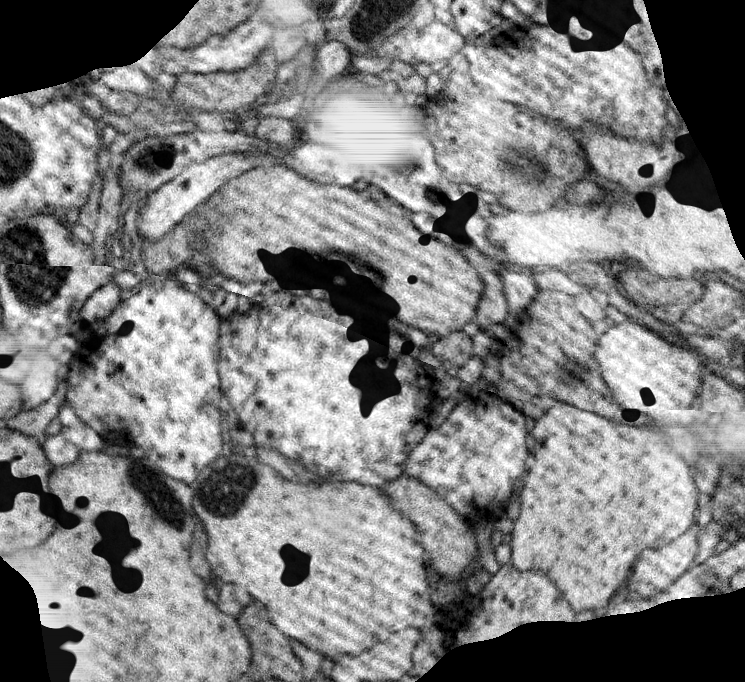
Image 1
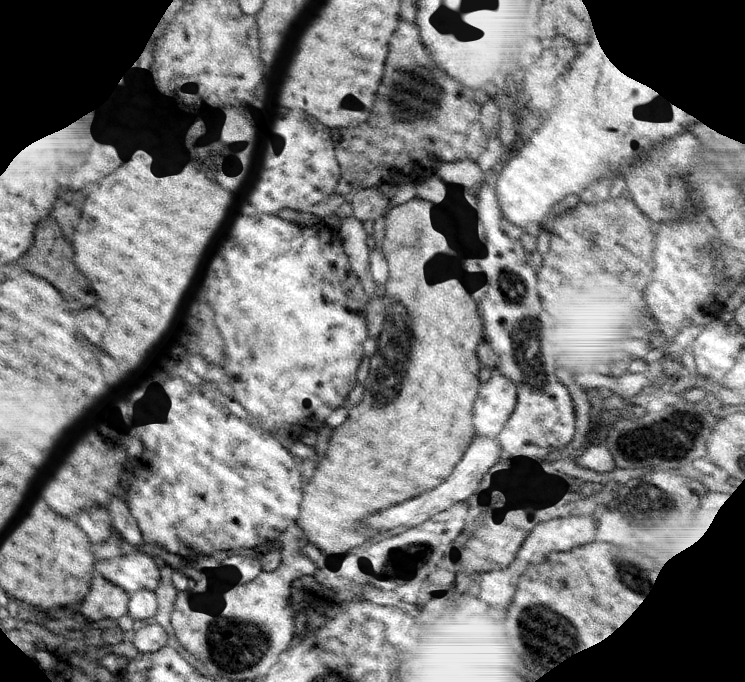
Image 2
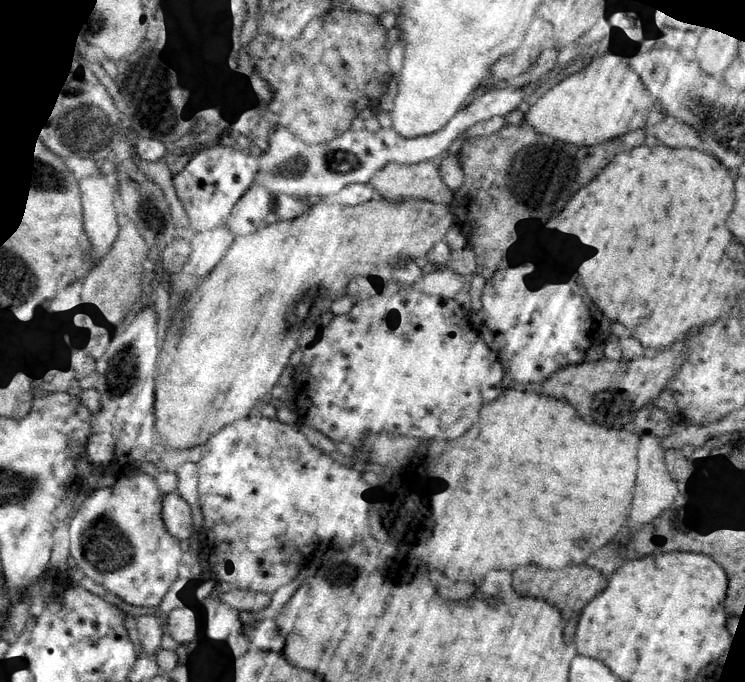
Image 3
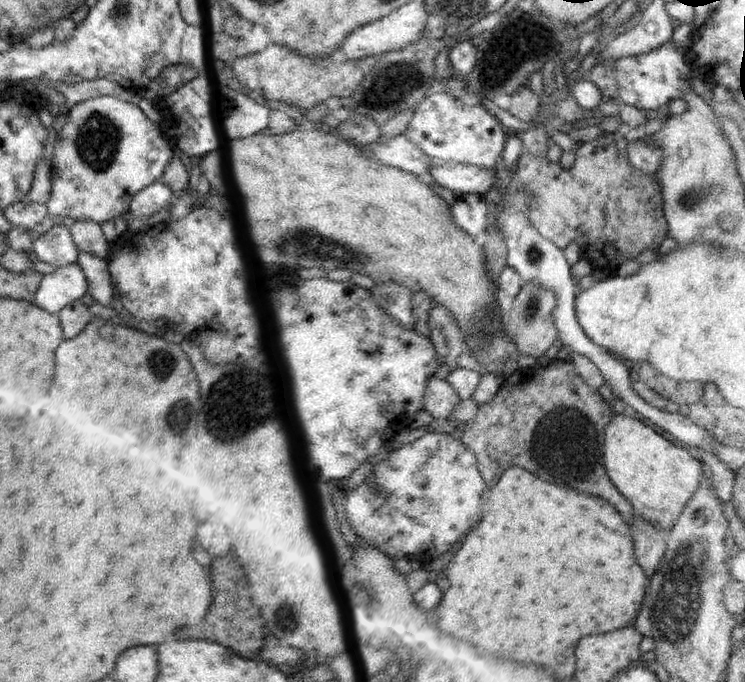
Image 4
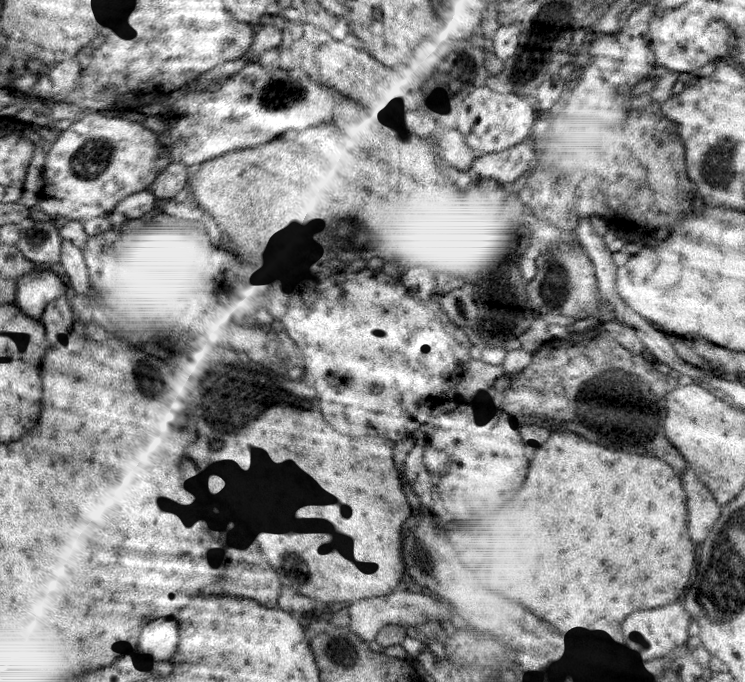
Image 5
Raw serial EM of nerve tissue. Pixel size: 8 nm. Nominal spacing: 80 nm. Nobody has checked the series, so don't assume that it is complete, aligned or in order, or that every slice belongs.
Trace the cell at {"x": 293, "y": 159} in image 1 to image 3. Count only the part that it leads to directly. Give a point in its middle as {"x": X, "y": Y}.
{"x": 250, "y": 212}

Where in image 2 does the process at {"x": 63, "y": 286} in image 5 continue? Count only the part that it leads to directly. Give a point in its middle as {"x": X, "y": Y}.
{"x": 131, "y": 570}

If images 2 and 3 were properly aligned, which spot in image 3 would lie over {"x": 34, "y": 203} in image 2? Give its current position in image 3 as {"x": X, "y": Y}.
{"x": 625, "y": 589}

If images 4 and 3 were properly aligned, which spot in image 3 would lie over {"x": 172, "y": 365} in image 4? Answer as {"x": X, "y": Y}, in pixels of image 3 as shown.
{"x": 344, "y": 560}

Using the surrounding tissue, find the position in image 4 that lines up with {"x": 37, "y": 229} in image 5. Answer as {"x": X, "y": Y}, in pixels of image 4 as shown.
{"x": 51, "y": 231}

